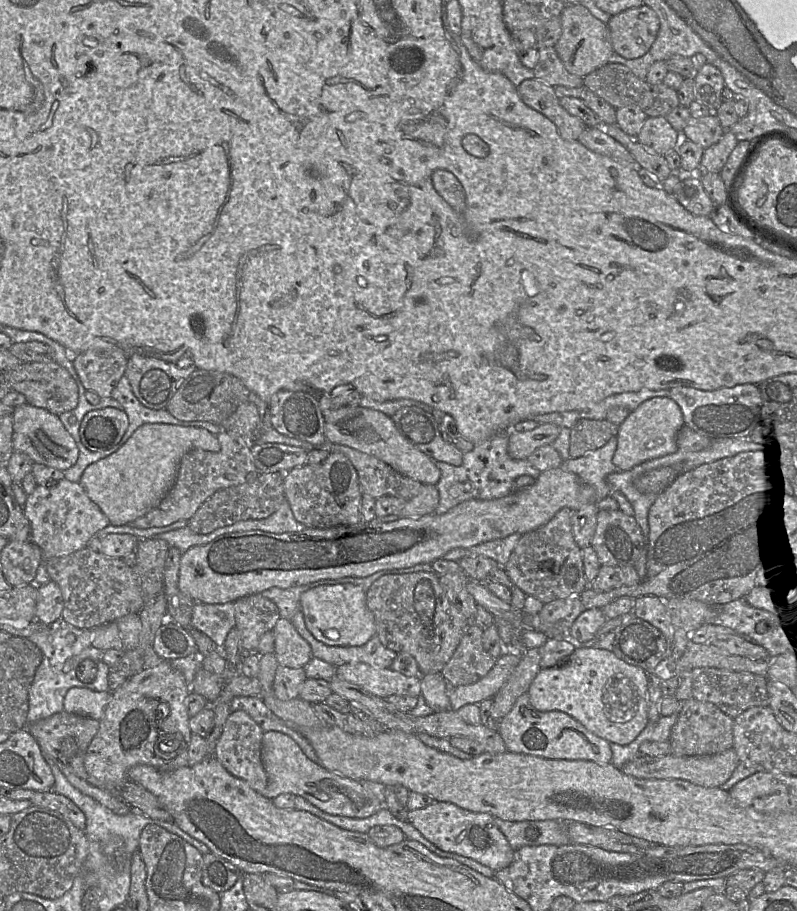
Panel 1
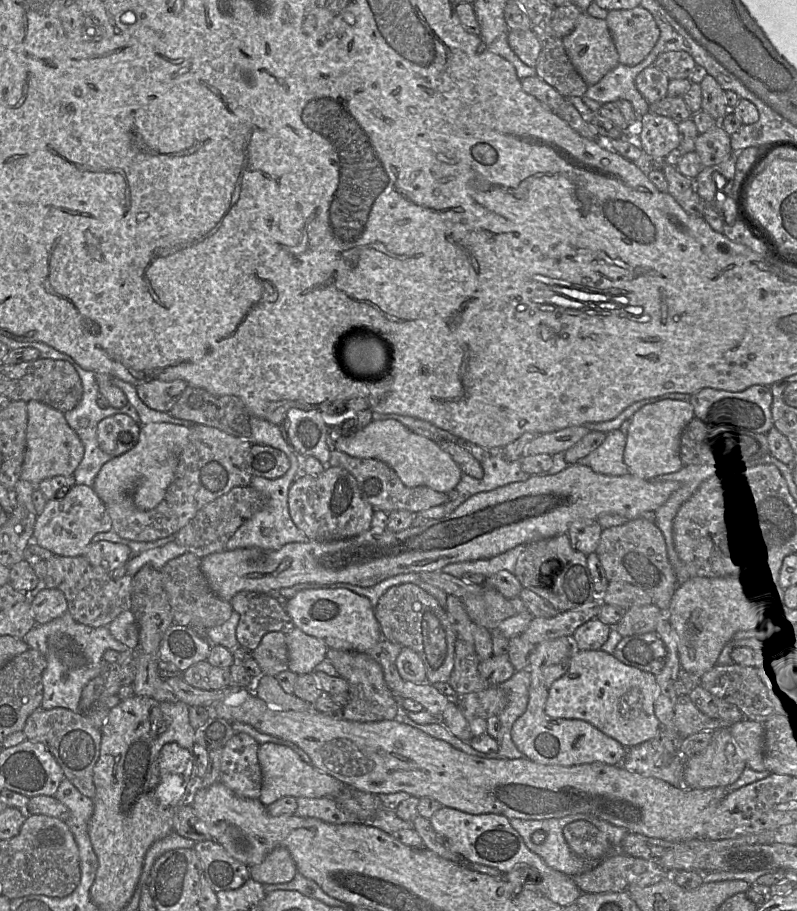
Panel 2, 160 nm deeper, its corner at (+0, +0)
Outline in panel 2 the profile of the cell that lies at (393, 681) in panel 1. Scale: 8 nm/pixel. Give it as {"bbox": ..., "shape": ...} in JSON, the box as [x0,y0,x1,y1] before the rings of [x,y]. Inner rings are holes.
{"bbox":[401,681,451,717],"shape":[[[404,681],[401,695],[419,702],[425,710],[435,717],[439,717],[445,710],[451,698],[440,693],[433,684],[429,682],[415,683]]]}

